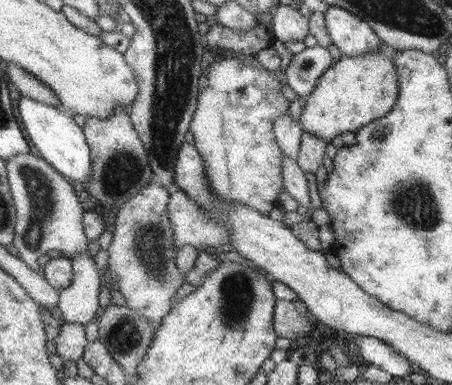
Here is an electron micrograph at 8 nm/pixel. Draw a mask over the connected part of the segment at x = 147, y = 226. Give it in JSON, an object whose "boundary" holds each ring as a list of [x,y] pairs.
{"boundary":[[[150,183],[137,196],[123,203],[116,218],[113,241],[109,245],[107,268],[115,276],[117,290],[125,297],[127,308],[145,318],[146,324],[159,329],[176,301],[177,290],[185,282],[177,268],[172,222],[168,203],[172,190]]]}

